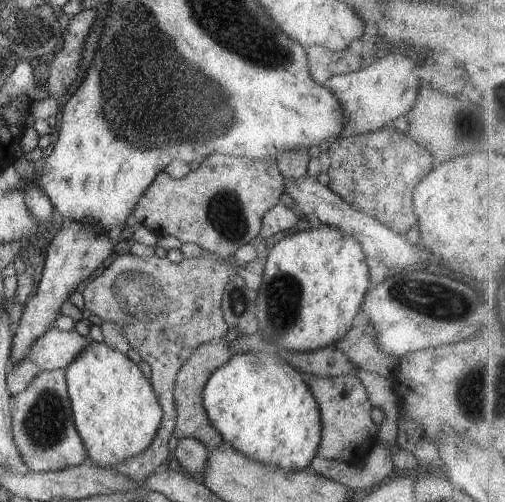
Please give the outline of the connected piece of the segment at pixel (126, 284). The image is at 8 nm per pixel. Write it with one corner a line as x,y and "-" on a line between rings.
205,252
192,259
183,257
179,262
171,262
167,257
160,258
155,254
143,260
139,260
131,254
124,254
112,260
111,264
99,276
93,278
82,289
84,308
89,310
90,314
99,316
101,321
114,323
124,334
130,348
136,350
139,358
149,364
151,374
149,374
148,381
157,397
159,406
162,408
161,422
149,446
144,451
125,459
123,463
116,466
116,470
124,477
131,479
135,486
150,473
163,467
165,463
167,452
173,446
172,430
176,419
173,389
177,371
195,347
211,339
224,338
228,328
220,309
220,300
224,286
237,273
238,267
234,264
232,257
221,259

